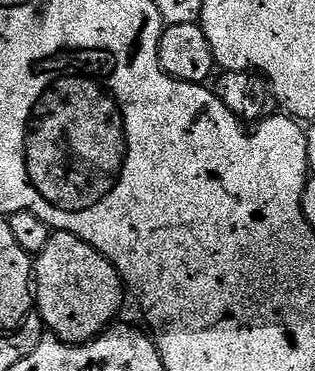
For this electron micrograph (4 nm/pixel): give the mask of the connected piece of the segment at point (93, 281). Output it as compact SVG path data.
M65 231L49 234L46 241L46 249L42 249L40 255L34 259L34 307L40 313L40 320L44 322L45 328L55 338L64 343L88 343L109 327L113 326L116 314L120 306L126 300L126 288L120 281L120 275L106 261L104 255L98 254L86 241L74 237Z

